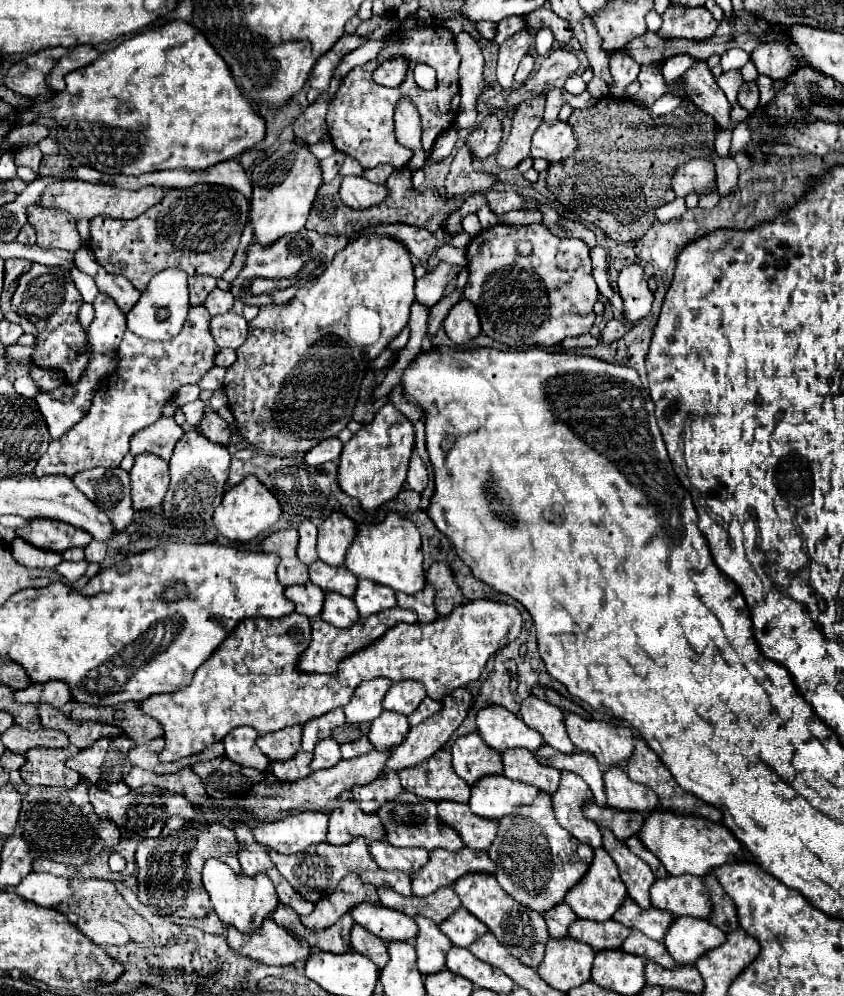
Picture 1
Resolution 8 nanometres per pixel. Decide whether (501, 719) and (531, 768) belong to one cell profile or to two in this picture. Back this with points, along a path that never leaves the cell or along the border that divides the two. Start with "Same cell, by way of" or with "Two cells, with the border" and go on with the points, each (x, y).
Two cells, with the border (501, 753), (504, 753), (506, 750), (509, 750), (510, 748), (527, 748), (528, 750), (531, 750), (534, 753)

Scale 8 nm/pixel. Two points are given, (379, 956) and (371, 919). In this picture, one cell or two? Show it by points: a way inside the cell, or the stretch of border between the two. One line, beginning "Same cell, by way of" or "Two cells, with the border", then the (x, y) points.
Two cells, with the border (355, 923), (360, 924), (368, 932), (379, 936), (387, 943)

